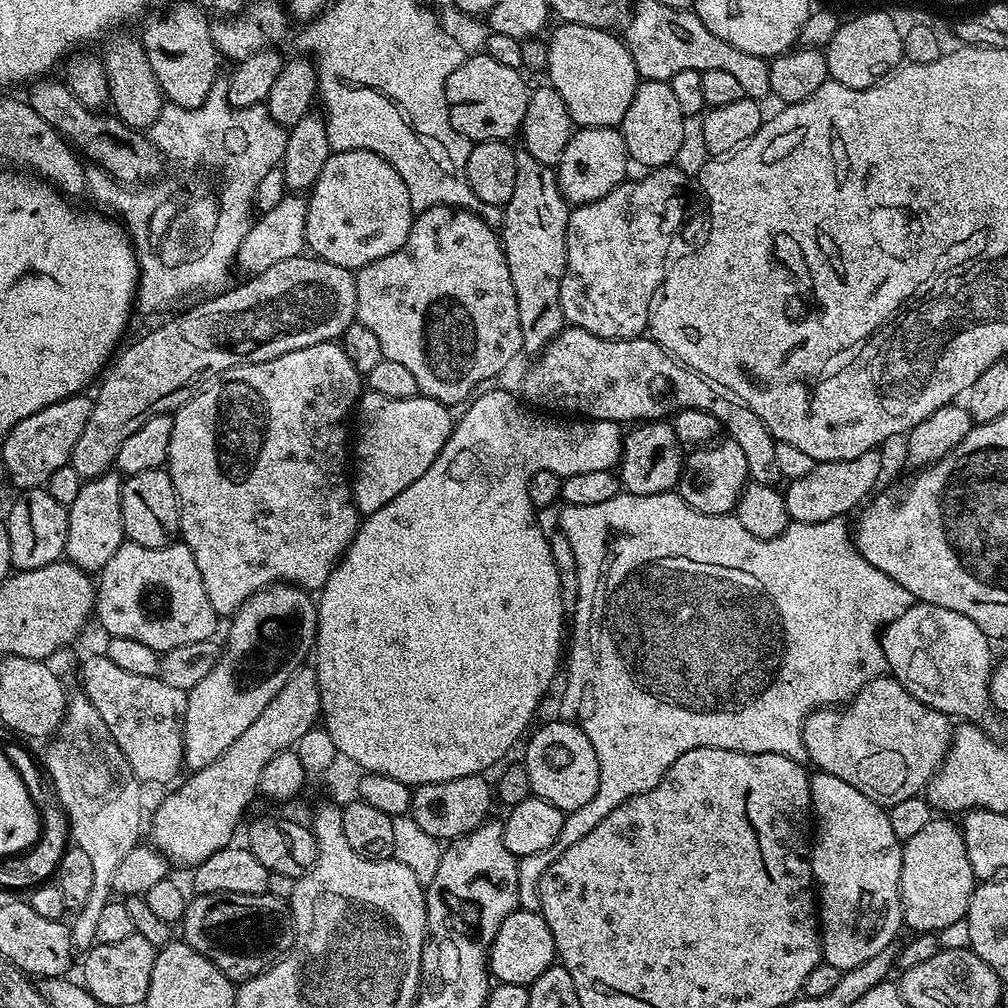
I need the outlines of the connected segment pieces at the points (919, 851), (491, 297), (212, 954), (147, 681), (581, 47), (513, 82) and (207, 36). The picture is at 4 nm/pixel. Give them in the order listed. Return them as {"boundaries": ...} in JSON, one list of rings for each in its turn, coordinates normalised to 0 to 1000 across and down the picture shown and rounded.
{"boundaries":[[[[927,812],[919,815],[919,820],[907,827],[907,831],[896,834],[895,840],[895,867],[893,868],[893,904],[898,918],[906,922],[906,926],[915,925],[932,926],[940,920],[957,912],[960,900],[964,894],[964,884],[970,876],[966,863],[962,859],[962,851],[958,851],[958,835],[951,816],[943,817],[943,813]]],[[[431,204],[422,210],[416,211],[409,219],[409,227],[391,252],[383,252],[383,256],[375,256],[367,260],[361,266],[352,271],[353,291],[355,300],[353,301],[353,317],[363,323],[375,335],[376,342],[379,343],[381,356],[387,359],[395,359],[398,363],[403,363],[407,367],[411,379],[415,379],[417,384],[416,392],[425,393],[428,397],[435,397],[438,401],[445,403],[463,398],[469,392],[471,383],[478,376],[490,376],[497,372],[500,364],[511,355],[517,352],[519,346],[518,327],[515,323],[514,300],[511,298],[510,282],[507,280],[506,264],[503,263],[503,254],[500,251],[500,243],[493,227],[488,227],[476,214],[471,214],[471,209],[462,206],[444,206]]],[[[265,887],[191,888],[183,904],[182,921],[182,936],[212,954],[212,958],[232,974],[260,966],[280,951],[294,935],[289,900],[275,889]]],[[[105,649],[91,651],[80,661],[79,679],[93,704],[101,710],[101,716],[105,716],[113,736],[117,736],[125,756],[129,756],[136,774],[144,779],[170,779],[170,774],[183,762],[183,709],[187,688],[165,681],[158,671],[129,669],[113,661]]],[[[557,23],[555,27],[556,29],[544,40],[543,82],[547,83],[550,89],[554,89],[558,101],[562,101],[562,109],[565,109],[568,124],[575,127],[614,125],[621,117],[621,109],[625,109],[625,101],[629,97],[633,82],[629,58],[625,58],[625,50],[614,35],[598,28],[561,23]]],[[[483,54],[465,55],[442,77],[442,105],[450,129],[469,141],[477,139],[507,140],[522,117],[526,83],[519,79],[517,68],[498,65]]],[[[194,2],[175,4],[165,9],[160,16],[150,16],[142,21],[143,29],[137,32],[137,39],[143,45],[145,58],[152,66],[153,77],[159,85],[162,98],[177,106],[200,105],[216,83],[216,53],[210,41],[210,24],[205,20],[207,17],[203,9]]]]}

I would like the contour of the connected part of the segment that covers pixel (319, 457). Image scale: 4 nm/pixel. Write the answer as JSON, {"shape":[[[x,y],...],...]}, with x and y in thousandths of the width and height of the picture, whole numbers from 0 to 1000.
{"shape":[[[333,339],[323,341],[313,341],[312,343],[304,343],[300,347],[288,347],[288,351],[280,351],[276,355],[272,355],[268,359],[256,359],[255,361],[242,361],[239,365],[229,365],[227,369],[221,373],[209,378],[205,383],[198,386],[194,392],[189,393],[181,404],[176,405],[171,413],[171,426],[169,427],[169,446],[167,447],[167,459],[165,467],[169,470],[169,474],[173,478],[173,486],[175,492],[179,496],[179,531],[178,535],[188,546],[188,550],[192,550],[192,558],[196,558],[196,569],[200,569],[200,581],[204,581],[204,593],[208,593],[208,601],[212,601],[215,612],[226,613],[234,608],[237,603],[242,600],[246,592],[251,591],[254,587],[259,587],[261,583],[267,583],[269,579],[277,579],[285,577],[293,579],[295,583],[303,585],[316,585],[320,583],[321,578],[327,573],[329,564],[333,563],[333,557],[340,553],[341,548],[345,544],[345,539],[353,533],[353,525],[357,522],[359,515],[353,506],[353,499],[349,496],[349,485],[347,476],[344,471],[340,472],[341,459],[347,456],[347,414],[350,412],[351,406],[354,404],[355,398],[359,392],[359,371],[347,359],[347,355],[343,355],[343,347],[340,343]]]}

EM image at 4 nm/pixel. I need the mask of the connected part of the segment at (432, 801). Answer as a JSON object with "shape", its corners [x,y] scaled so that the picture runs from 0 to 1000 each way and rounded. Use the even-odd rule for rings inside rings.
{"shape":[[[479,769],[462,772],[446,772],[446,776],[431,776],[416,779],[409,787],[407,808],[411,815],[434,835],[447,835],[453,829],[461,829],[485,813],[484,806],[490,799],[490,782],[480,775]]]}

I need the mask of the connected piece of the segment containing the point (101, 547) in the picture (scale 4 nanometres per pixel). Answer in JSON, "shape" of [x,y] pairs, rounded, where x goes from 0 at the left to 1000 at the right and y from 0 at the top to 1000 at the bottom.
{"shape":[[[114,467],[102,468],[91,476],[84,476],[77,486],[77,494],[66,501],[67,521],[65,522],[65,542],[63,552],[71,560],[76,560],[88,569],[99,564],[113,554],[113,546],[125,539],[121,522],[121,476]]]}

